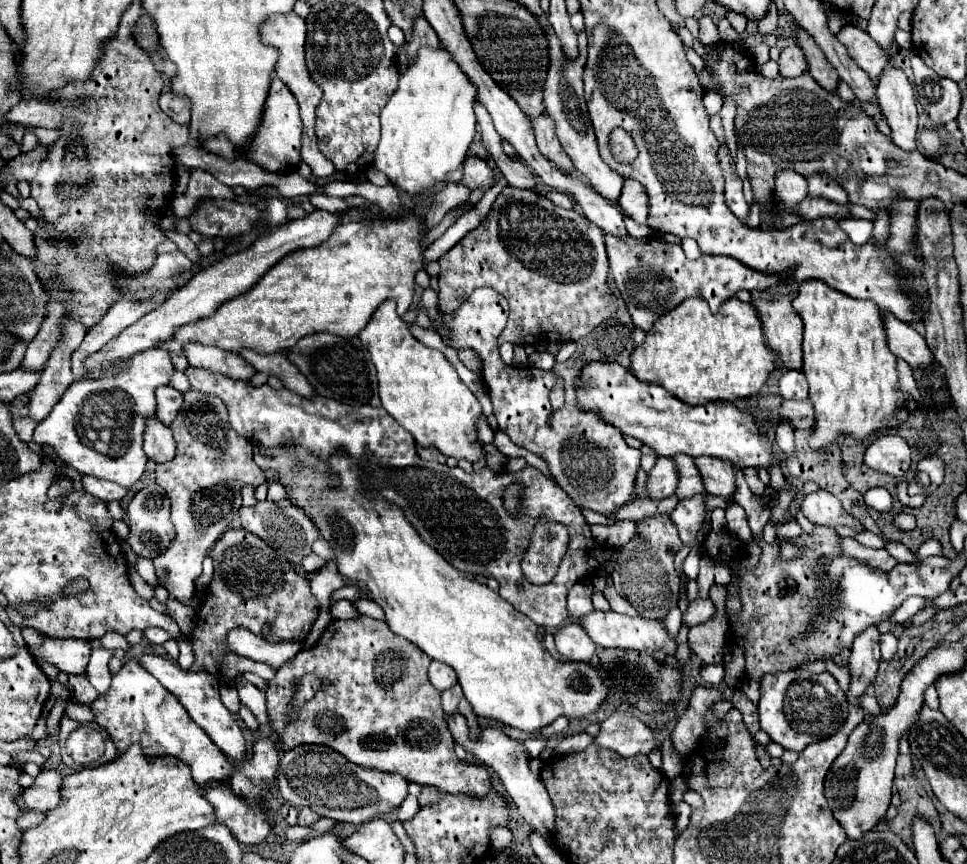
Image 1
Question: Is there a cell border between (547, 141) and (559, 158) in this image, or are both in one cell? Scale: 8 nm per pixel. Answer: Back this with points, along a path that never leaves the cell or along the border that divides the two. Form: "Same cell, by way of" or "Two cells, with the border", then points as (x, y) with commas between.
Same cell, by way of (552, 151)

